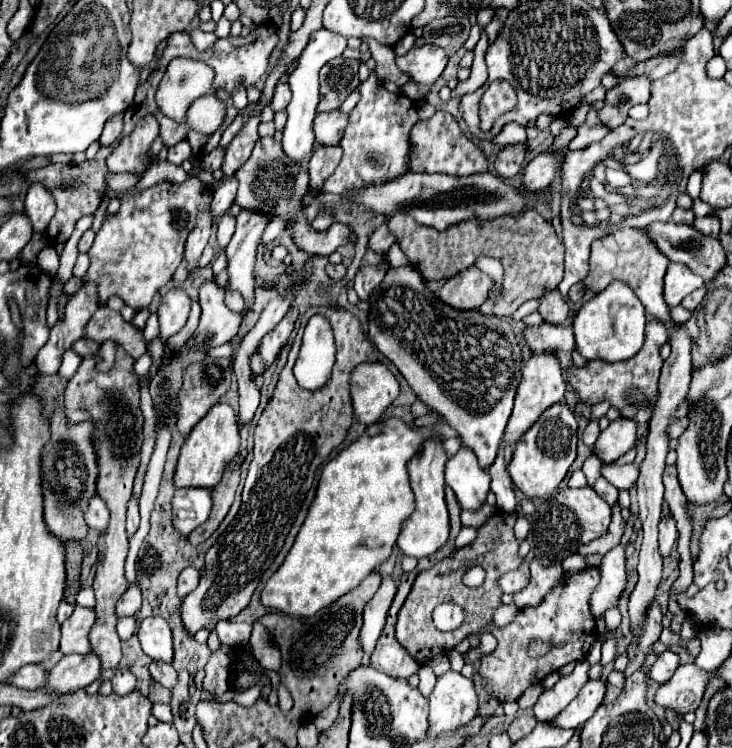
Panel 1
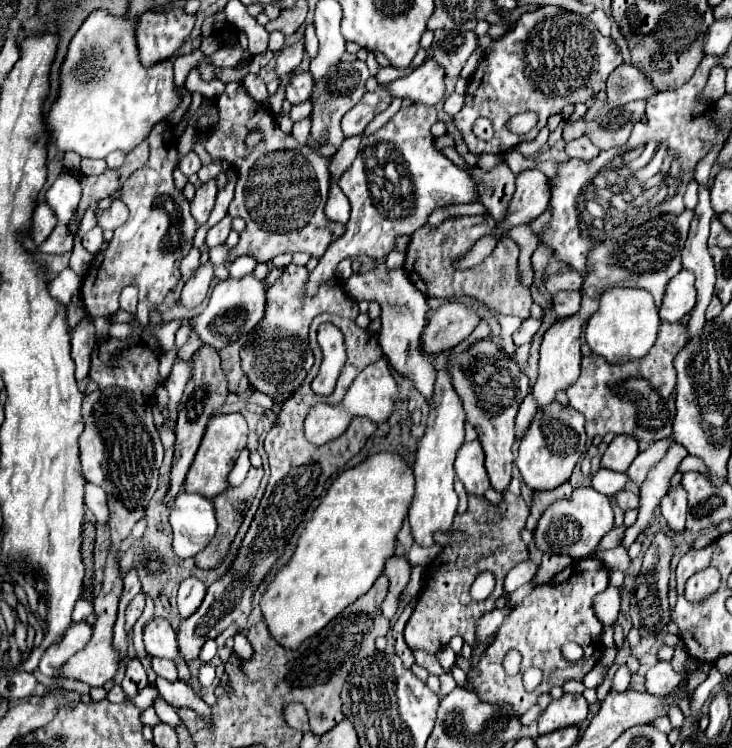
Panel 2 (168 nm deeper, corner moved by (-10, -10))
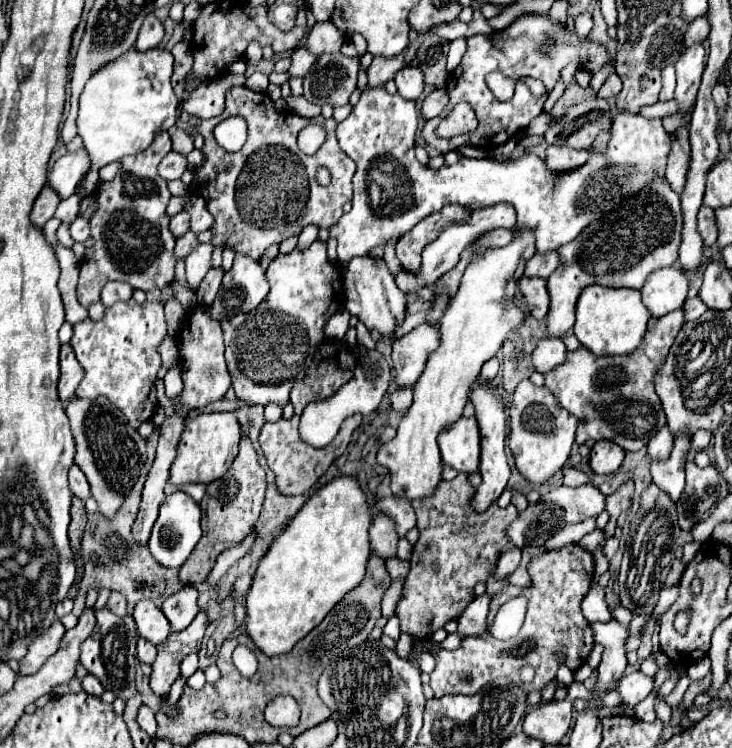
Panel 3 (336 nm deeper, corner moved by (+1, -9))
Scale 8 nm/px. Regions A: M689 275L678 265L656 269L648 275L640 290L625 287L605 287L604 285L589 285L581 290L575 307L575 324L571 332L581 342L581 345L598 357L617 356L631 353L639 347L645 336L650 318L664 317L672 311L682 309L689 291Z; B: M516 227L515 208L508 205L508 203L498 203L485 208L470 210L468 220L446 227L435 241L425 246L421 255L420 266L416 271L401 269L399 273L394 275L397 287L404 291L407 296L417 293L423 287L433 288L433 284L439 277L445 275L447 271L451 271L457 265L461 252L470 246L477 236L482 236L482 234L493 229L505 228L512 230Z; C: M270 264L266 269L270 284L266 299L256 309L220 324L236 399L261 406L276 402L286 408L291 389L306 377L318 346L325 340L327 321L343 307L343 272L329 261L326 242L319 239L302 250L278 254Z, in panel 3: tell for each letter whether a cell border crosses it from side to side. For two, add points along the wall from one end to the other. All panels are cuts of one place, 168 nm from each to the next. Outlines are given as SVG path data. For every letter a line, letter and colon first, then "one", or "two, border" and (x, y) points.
A: two, border (640, 290), (641, 301), (650, 317)
B: one
C: one

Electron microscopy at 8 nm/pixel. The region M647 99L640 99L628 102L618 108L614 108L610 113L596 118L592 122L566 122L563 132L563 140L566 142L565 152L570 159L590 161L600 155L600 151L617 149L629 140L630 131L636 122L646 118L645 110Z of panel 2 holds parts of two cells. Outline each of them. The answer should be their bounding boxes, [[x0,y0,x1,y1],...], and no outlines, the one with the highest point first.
[[563,99,647,151],[565,135,601,161]]

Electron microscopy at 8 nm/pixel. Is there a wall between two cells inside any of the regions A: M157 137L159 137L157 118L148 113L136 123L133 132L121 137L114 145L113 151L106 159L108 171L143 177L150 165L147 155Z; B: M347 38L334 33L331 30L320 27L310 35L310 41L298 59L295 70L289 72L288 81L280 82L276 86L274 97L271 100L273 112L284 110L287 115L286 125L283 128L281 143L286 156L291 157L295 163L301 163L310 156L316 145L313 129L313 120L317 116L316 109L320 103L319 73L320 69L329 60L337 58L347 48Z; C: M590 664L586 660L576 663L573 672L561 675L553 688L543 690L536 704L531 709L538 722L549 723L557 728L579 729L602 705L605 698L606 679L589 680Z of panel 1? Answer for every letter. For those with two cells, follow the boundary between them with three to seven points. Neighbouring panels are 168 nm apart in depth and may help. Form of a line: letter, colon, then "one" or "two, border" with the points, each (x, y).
A: one
B: two, border (287, 81), (291, 95), (289, 102), (285, 106), (285, 111)
C: two, border (589, 681), (577, 692), (571, 702), (549, 722)

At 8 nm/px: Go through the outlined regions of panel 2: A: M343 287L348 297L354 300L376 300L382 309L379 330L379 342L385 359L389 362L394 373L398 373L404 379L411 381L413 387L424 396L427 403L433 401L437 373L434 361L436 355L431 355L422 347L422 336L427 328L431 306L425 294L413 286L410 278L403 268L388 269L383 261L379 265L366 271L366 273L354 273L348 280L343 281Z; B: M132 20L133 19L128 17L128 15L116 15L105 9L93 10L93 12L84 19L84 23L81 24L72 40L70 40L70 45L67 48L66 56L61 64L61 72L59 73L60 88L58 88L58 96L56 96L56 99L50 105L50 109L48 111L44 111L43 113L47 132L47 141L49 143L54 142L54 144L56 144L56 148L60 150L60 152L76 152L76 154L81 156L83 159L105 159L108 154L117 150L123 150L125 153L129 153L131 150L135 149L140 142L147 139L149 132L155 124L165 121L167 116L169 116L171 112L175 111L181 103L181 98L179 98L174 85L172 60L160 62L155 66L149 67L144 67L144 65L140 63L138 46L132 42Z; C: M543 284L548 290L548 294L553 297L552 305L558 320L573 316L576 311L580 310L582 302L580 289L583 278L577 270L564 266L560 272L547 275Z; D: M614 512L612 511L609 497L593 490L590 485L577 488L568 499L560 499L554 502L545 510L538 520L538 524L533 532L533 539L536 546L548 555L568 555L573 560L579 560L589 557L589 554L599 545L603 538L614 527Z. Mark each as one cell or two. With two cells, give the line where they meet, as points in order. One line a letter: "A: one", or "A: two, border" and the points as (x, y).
A: one
B: one
C: two, border (579, 291), (561, 290), (552, 296)
D: one

